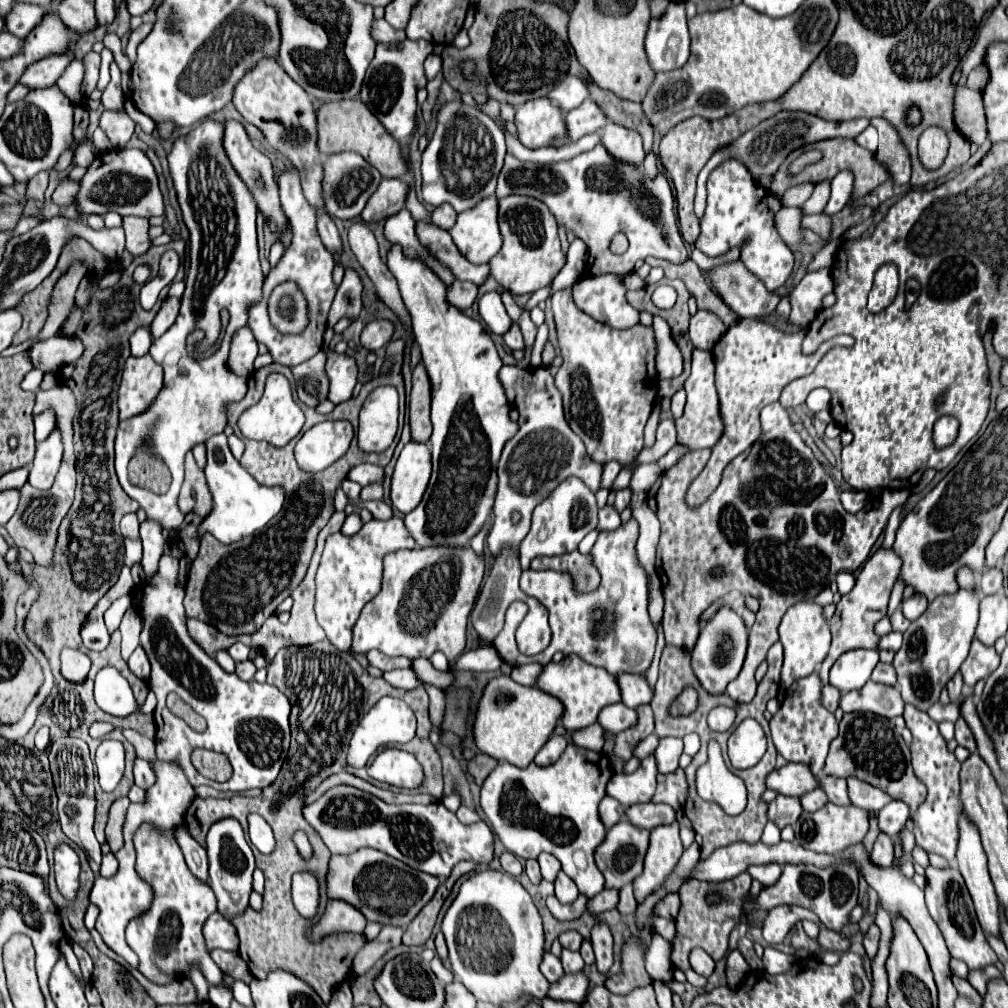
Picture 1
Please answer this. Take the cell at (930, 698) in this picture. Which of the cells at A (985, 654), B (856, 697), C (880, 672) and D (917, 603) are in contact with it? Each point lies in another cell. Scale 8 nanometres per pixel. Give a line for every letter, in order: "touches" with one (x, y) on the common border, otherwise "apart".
A: touches (967, 655)
B: touches (900, 694)
C: touches (895, 673)
D: touches (921, 613)

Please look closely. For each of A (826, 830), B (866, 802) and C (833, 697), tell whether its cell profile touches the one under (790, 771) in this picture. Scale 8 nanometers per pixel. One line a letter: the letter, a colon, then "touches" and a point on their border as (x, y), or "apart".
A: apart
B: apart
C: apart

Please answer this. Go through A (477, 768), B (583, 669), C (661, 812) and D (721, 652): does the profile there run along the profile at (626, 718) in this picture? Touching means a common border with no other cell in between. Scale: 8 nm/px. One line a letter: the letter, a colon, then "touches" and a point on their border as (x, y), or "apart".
A: apart
B: touches (603, 708)
C: apart
D: apart

